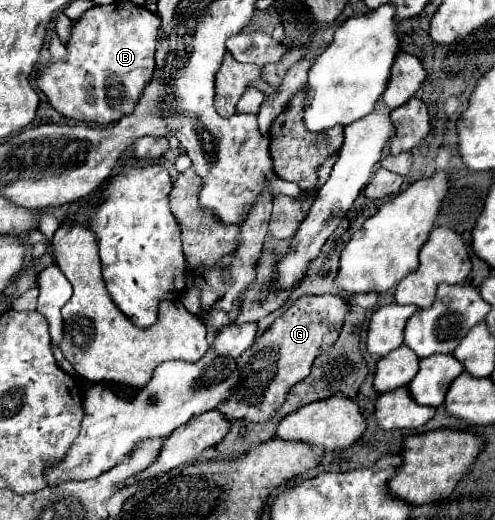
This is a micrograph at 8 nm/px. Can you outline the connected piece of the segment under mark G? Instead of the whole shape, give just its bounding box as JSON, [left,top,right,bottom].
[216,295,346,421]

